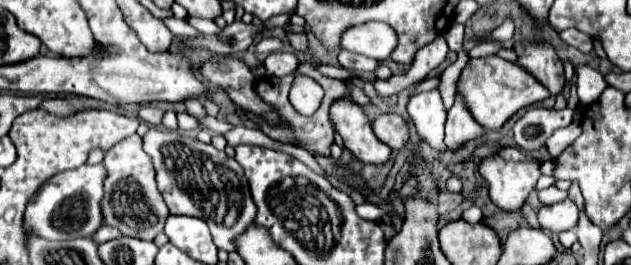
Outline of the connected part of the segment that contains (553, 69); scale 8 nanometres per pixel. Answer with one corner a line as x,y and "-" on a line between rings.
528,43
528,45
516,45
518,53
518,65
534,79
538,79
548,91
558,97
564,87
564,67
554,49
548,43

